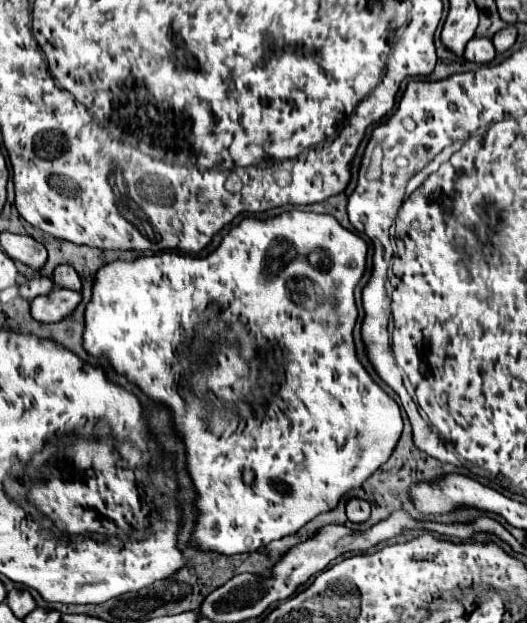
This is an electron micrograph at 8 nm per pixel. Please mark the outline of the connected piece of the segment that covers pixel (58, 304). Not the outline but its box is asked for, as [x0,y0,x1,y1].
[29,287,81,323]

